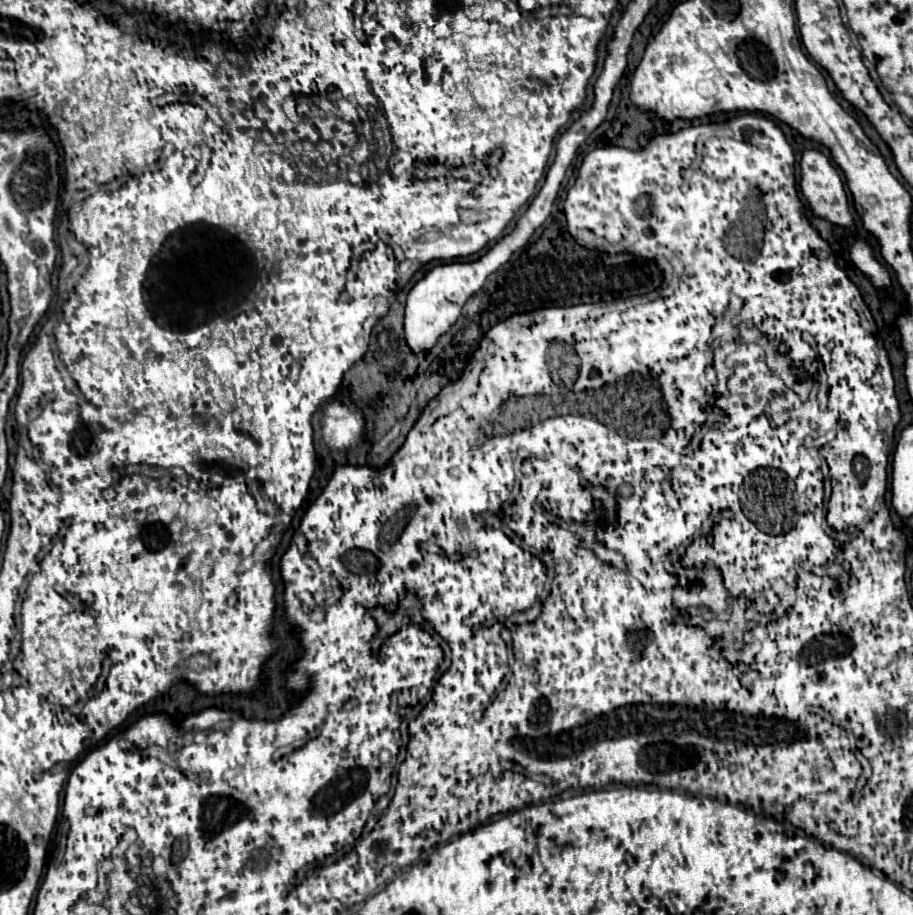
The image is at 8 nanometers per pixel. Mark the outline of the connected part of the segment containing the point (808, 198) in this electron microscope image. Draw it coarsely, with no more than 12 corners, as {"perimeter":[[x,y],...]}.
{"perimeter":[[803,153],[801,187],[813,215],[853,227],[841,177],[823,153]]}

